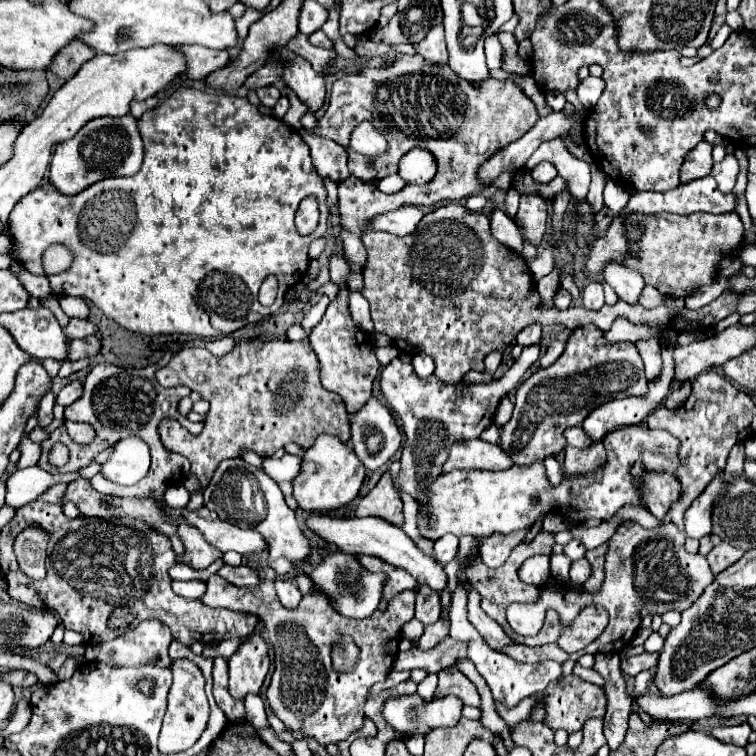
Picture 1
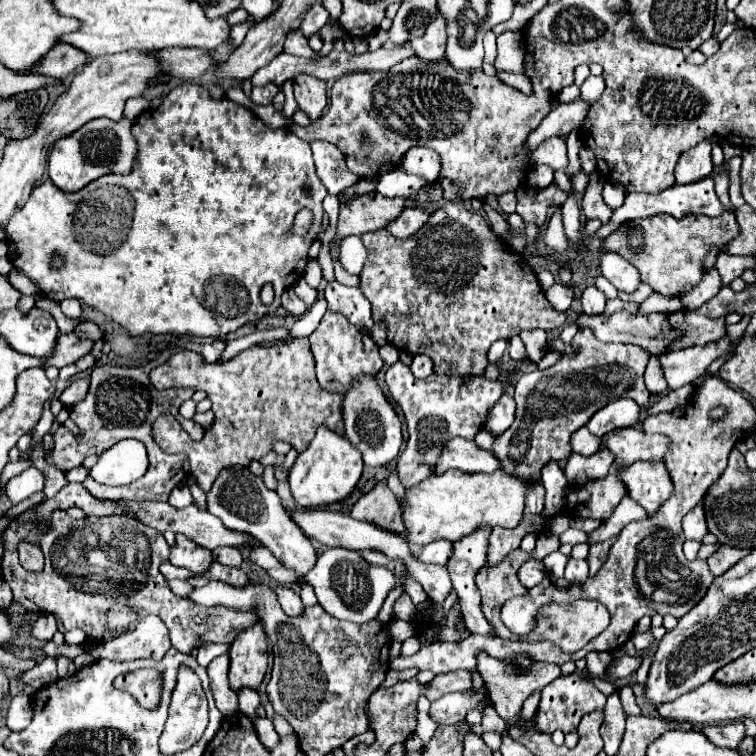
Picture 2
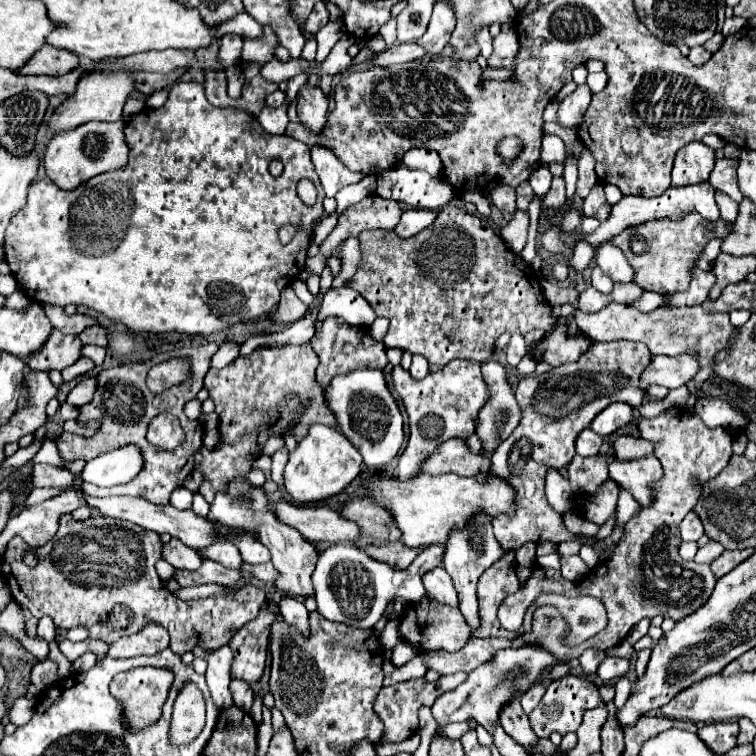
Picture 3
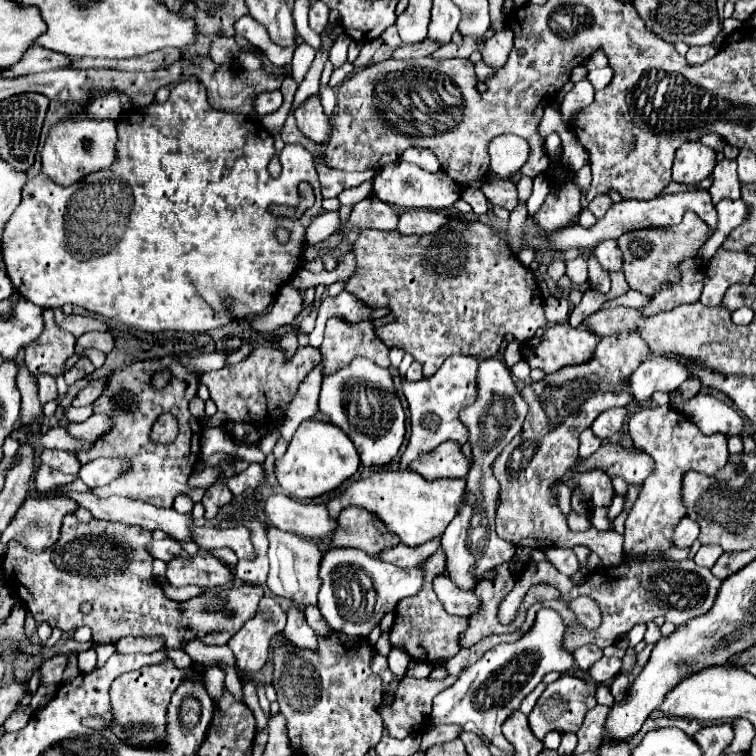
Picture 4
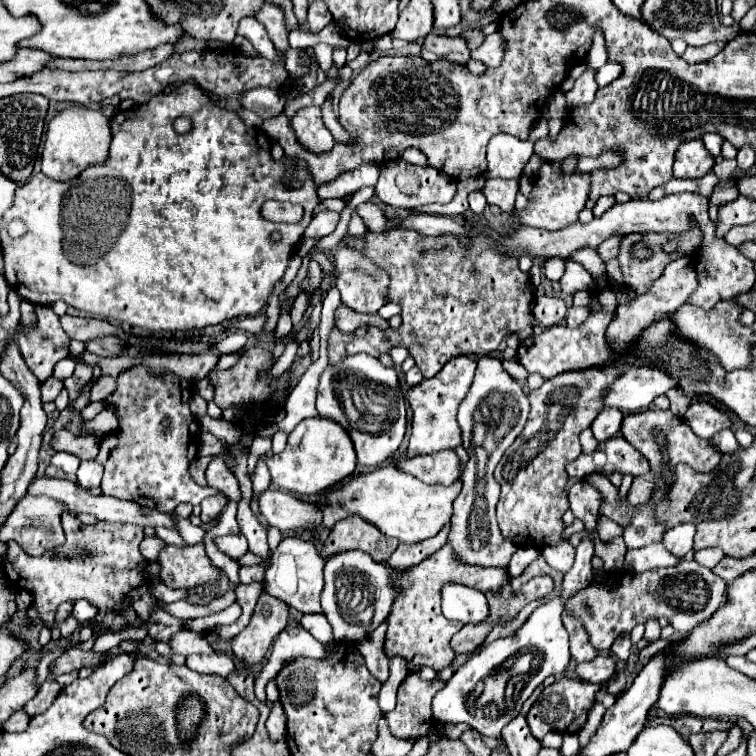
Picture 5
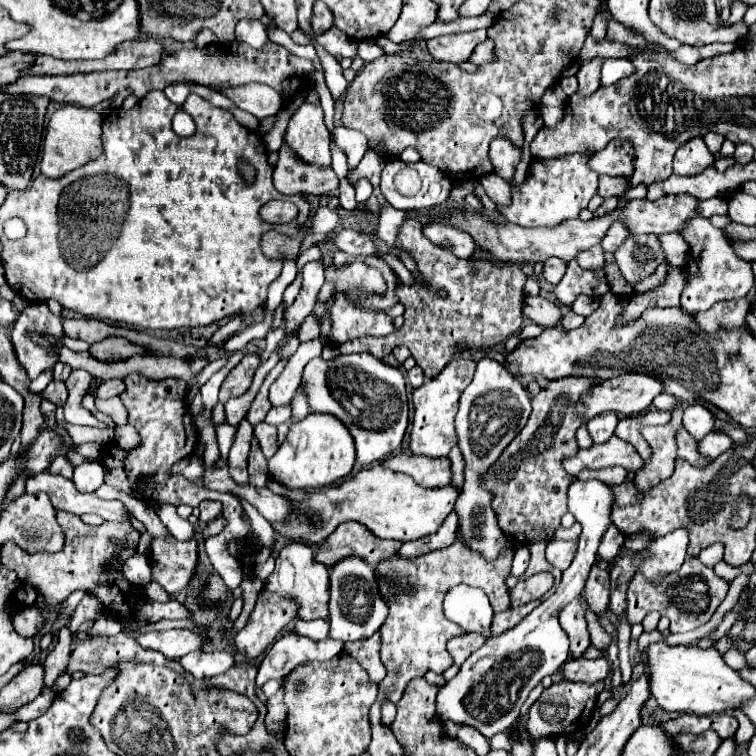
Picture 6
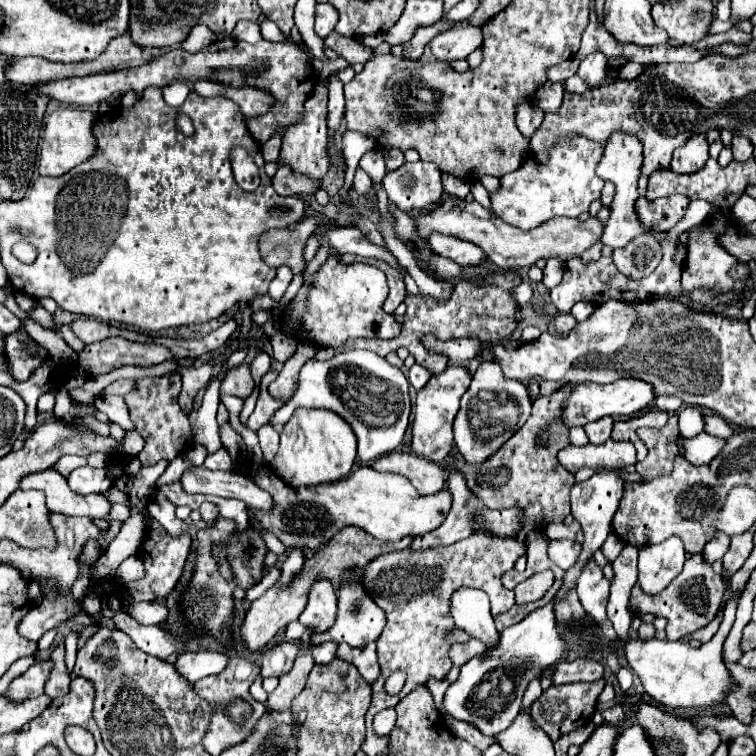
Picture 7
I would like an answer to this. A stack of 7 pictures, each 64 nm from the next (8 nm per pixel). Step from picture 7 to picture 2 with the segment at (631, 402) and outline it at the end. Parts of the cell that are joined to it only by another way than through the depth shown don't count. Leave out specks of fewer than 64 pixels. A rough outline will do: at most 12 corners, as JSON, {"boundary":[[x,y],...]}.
{"boundary":[[726,334],[706,346],[662,354],[668,388],[702,378],[716,358],[736,350],[744,338]]}

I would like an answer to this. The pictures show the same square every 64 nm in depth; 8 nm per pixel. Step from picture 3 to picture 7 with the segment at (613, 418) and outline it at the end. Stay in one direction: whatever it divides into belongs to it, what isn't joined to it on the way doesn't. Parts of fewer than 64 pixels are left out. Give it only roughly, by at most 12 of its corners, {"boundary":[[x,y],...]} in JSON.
{"boundary":[[612,416],[586,424],[588,440],[604,444],[610,438]]}

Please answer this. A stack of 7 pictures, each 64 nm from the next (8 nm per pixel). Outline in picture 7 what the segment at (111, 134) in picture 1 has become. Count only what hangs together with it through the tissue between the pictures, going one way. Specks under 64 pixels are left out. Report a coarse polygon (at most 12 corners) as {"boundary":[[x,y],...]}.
{"boundary":[[66,106],[46,120],[40,176],[96,154],[96,114]]}

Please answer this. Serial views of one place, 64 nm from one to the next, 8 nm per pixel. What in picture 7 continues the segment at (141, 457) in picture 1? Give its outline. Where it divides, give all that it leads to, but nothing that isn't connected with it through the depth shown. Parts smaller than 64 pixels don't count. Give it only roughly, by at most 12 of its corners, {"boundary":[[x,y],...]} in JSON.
{"boundary":[[82,466],[68,484],[76,494],[102,494],[112,486],[106,470]]}

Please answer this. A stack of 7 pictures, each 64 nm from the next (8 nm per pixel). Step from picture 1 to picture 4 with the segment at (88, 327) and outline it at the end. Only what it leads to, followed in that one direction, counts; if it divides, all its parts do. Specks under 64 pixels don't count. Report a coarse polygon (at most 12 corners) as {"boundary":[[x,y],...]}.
{"boundary":[[86,332],[78,348],[98,348],[108,354],[114,346],[110,332]]}

